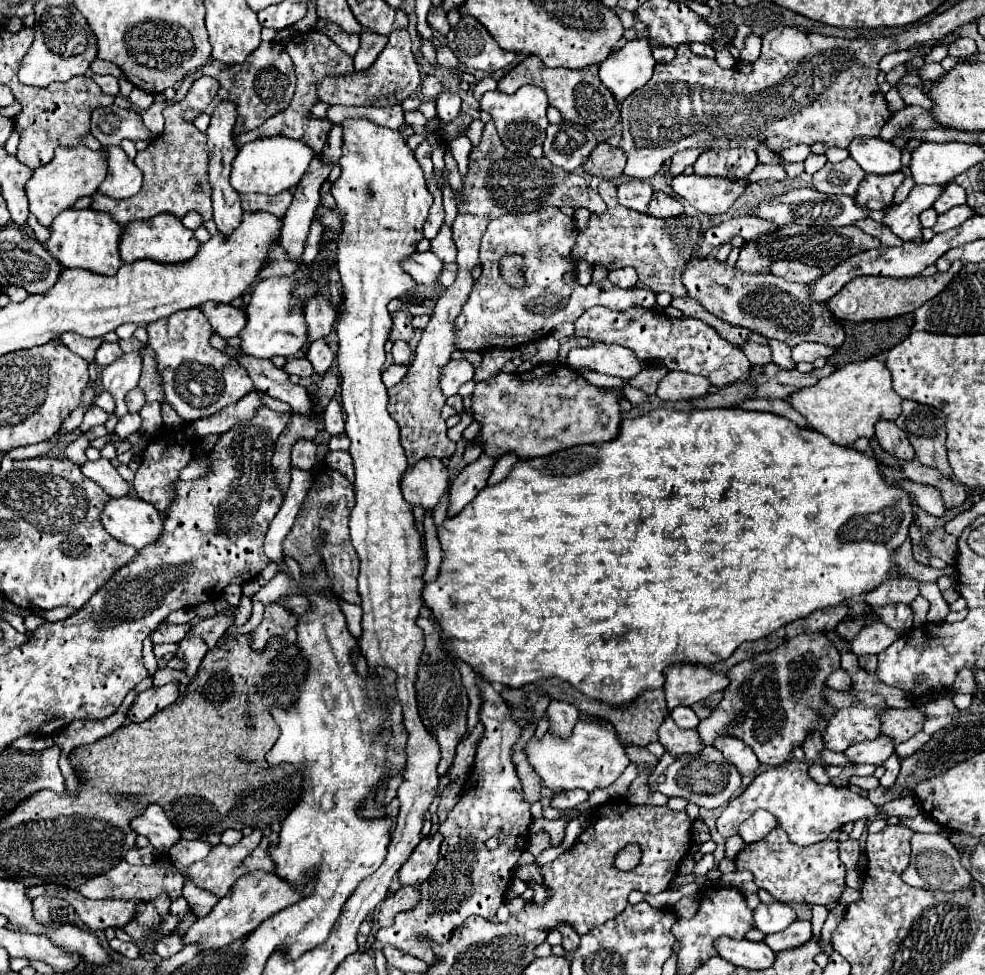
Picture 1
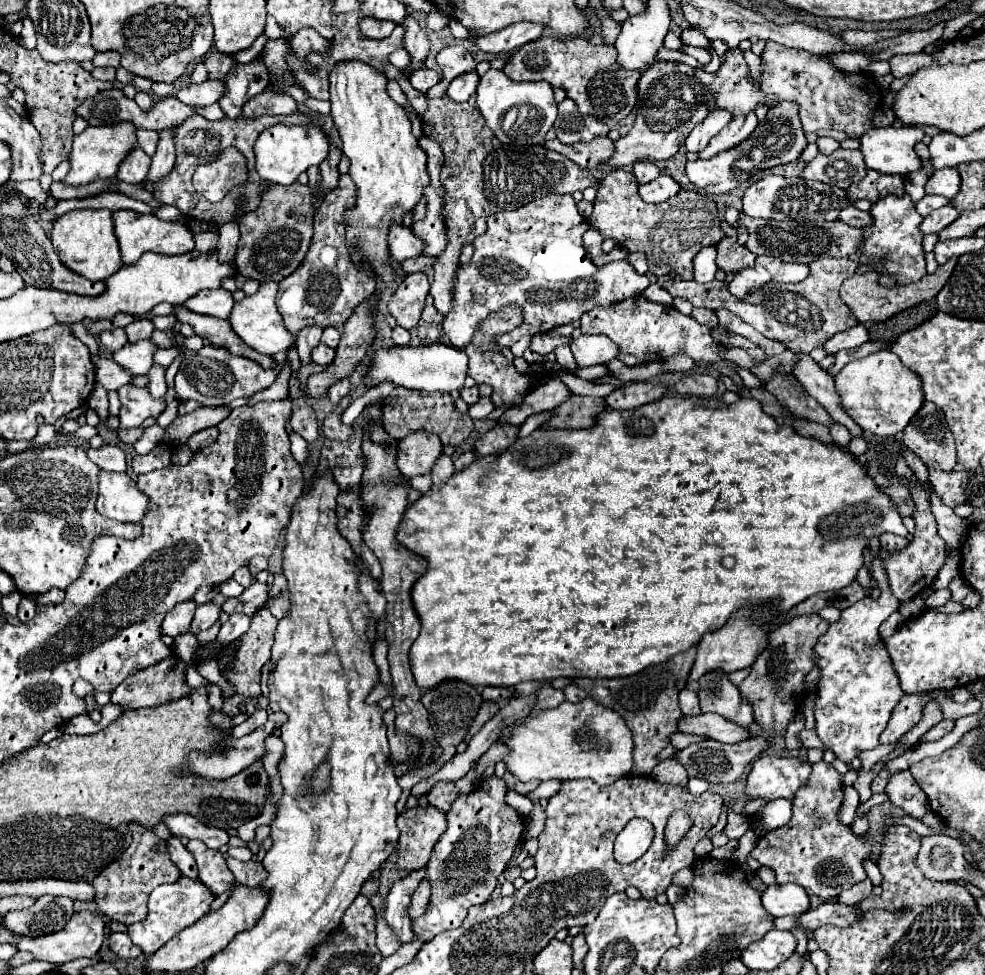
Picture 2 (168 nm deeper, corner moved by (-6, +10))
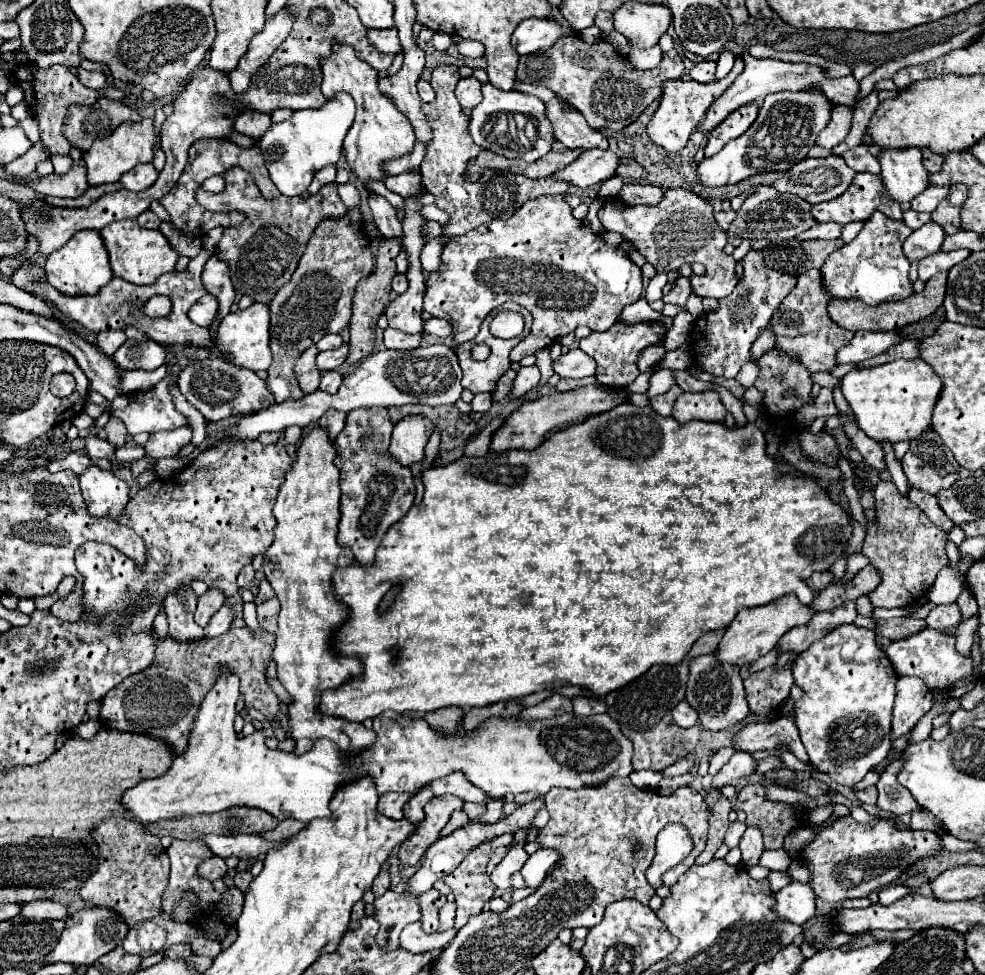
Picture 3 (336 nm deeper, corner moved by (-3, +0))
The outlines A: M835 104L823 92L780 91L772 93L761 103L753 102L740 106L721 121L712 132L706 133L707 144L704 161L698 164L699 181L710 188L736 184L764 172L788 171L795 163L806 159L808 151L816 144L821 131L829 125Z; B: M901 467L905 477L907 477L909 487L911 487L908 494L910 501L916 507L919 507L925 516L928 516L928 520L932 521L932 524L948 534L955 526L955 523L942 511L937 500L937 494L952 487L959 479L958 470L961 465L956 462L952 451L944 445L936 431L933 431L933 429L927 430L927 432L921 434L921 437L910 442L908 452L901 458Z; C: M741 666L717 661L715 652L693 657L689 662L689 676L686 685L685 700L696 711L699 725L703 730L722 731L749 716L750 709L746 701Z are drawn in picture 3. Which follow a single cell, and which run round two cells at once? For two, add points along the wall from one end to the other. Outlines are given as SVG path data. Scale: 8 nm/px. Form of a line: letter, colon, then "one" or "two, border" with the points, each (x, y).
A: two, border (760, 103), (757, 114), (749, 126), (738, 136), (732, 138), (719, 151), (706, 157)
B: two, border (911, 488), (919, 488), (936, 496)
C: one

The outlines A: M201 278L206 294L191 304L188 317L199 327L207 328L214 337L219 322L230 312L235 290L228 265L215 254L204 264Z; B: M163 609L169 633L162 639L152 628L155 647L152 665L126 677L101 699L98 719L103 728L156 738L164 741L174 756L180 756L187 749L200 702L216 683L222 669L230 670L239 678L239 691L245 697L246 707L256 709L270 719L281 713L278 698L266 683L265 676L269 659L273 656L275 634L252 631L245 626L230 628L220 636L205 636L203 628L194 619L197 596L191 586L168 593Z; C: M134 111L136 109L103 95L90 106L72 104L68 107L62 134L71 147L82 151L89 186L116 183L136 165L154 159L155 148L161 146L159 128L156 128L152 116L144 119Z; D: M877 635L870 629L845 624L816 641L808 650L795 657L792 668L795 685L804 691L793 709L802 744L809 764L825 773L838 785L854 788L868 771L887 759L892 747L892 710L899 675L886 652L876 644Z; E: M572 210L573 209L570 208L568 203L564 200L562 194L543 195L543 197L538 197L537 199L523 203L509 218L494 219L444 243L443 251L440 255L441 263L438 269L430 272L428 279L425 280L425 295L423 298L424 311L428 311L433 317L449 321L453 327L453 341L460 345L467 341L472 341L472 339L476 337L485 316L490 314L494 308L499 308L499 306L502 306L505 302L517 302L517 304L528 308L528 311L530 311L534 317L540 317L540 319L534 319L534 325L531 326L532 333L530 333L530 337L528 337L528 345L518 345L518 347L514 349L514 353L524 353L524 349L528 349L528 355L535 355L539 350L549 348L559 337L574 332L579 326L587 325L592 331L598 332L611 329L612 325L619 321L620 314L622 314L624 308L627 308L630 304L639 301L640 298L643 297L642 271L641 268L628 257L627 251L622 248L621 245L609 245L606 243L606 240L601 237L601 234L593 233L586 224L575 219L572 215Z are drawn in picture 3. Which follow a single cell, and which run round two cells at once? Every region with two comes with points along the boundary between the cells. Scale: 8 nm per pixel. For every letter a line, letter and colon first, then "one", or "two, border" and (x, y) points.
A: two, border (206, 294), (210, 294), (218, 306), (218, 312), (206, 327)
B: two, border (168, 634), (180, 641), (194, 640), (204, 636)
C: two, border (140, 116), (133, 121), (122, 122), (107, 136), (94, 141), (82, 153)
D: one
E: one

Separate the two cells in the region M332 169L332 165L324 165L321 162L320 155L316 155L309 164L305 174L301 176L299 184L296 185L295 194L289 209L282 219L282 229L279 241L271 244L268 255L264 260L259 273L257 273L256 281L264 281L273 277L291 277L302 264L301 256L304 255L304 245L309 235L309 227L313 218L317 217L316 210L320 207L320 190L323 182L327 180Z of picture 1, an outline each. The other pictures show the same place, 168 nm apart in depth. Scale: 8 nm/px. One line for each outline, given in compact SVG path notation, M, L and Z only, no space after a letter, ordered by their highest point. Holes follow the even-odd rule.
M316 155L309 164L305 174L296 185L295 194L289 209L282 219L282 229L279 242L294 258L304 255L304 245L309 235L309 227L313 218L317 217L316 210L320 207L320 190L327 180L332 165L324 165L320 155Z
M276 241L271 244L268 255L257 273L256 281L264 281L264 279L273 277L291 277L298 271L301 264L301 258L291 257L289 252L281 246L281 242Z

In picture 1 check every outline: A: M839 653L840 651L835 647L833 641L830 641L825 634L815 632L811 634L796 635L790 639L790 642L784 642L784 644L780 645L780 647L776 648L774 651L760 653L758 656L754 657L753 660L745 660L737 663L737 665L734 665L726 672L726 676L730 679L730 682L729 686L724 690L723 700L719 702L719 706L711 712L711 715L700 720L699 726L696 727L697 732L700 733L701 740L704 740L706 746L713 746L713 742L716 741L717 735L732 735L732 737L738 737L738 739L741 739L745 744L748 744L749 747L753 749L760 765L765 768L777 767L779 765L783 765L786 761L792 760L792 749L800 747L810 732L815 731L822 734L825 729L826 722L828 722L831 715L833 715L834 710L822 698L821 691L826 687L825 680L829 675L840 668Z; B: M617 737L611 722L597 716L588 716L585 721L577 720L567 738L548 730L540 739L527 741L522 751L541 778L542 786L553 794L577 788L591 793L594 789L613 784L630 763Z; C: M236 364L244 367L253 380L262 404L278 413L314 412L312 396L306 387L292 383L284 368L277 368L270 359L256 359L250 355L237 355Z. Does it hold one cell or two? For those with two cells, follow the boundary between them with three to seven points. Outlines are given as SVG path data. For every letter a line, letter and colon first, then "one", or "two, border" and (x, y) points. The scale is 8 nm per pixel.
A: one
B: one
C: two, border (256, 389), (260, 388), (270, 396), (279, 398), (293, 411)

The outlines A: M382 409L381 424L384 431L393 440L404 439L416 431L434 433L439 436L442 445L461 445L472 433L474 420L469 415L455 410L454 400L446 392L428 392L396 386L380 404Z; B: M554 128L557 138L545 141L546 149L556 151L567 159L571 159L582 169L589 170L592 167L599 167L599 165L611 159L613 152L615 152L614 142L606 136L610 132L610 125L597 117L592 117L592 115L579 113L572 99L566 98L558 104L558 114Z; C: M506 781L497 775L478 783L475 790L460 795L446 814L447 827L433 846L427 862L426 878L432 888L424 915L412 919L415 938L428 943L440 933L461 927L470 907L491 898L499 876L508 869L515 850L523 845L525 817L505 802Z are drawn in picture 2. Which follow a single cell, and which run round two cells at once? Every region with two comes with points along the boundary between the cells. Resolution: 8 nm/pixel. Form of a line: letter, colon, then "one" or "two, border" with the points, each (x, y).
A: one
B: two, border (605, 136), (595, 136), (588, 142), (574, 142), (572, 144), (566, 144), (556, 138)
C: one

